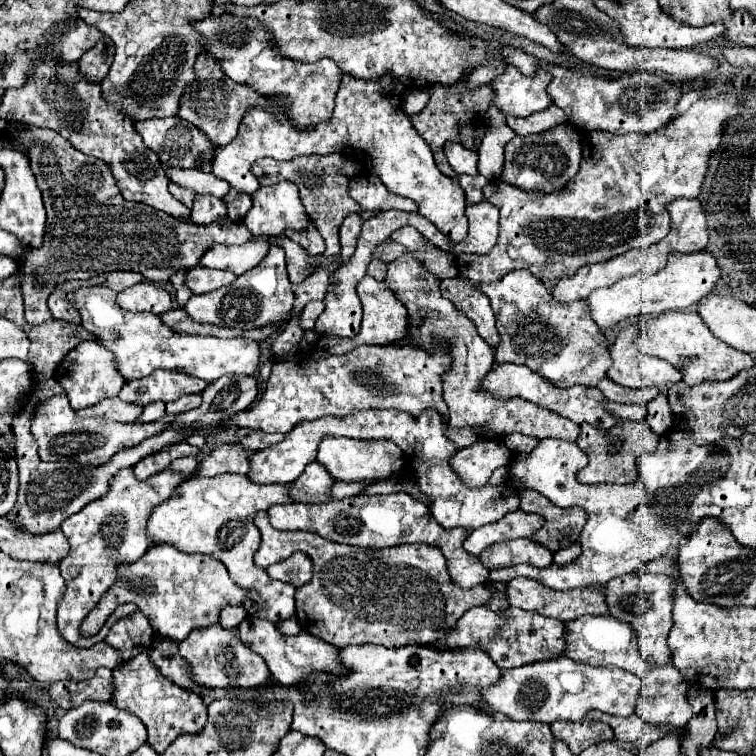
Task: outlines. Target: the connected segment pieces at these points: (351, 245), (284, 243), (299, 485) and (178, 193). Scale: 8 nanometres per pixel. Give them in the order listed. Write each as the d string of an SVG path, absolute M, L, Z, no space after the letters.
M355 214L345 218L345 222L341 226L341 262L349 260L353 256L357 240L359 240L361 224L363 224L363 220L359 220L359 216L355 216Z
M277 236L277 238L269 238L269 244L275 242L285 250L285 258L287 258L287 270L289 270L289 280L293 284L299 284L305 280L305 276L311 274L313 268L307 266L307 254L303 252L303 248L289 240L287 236Z
M311 462L303 474L293 482L291 494L297 502L327 502L329 490L333 486L333 478L319 466L319 462Z
M169 184L169 192L171 192L181 204L185 204L187 208L193 206L193 198L195 198L195 194L193 194L191 190L185 190L185 188L177 186L177 184Z

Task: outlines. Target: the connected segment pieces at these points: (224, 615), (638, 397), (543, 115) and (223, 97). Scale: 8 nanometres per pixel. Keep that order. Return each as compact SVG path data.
M227 606L221 610L221 616L219 616L219 624L223 628L235 628L239 626L239 622L247 616L245 608L243 606Z
M603 378L597 388L603 392L603 396L609 402L619 402L619 404L641 404L641 406L645 406L651 398L655 398L659 394L657 388L631 390L631 388L625 388L625 386L617 386L609 378Z
M551 104L547 110L543 112L535 112L527 118L507 118L507 126L511 130L515 130L515 134L521 136L529 136L529 134L541 134L549 128L555 128L559 124L567 122L565 112L559 110L555 104Z
M199 54L199 58L195 60L195 76L197 76L195 84L187 86L187 90L183 92L183 98L179 100L179 114L177 116L191 122L193 126L197 126L211 142L225 146L237 136L237 128L239 128L243 114L251 106L263 104L265 98L259 96L249 86L237 84L231 78L227 78L219 66L219 60L215 60L207 54Z

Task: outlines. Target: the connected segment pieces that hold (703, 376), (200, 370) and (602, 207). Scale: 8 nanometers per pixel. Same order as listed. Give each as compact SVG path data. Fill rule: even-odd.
M663 312L659 316L647 316L637 320L639 336L635 344L641 352L649 356L657 356L661 360L667 360L673 364L681 374L683 382L687 386L695 386L701 382L717 382L717 380L729 380L741 370L747 370L755 364L755 358L747 352L733 350L719 338L715 338L707 326L703 326L701 318L695 312Z
M91 286L71 292L69 300L77 304L83 328L95 334L97 342L113 352L115 368L125 380L145 378L157 368L193 374L205 382L213 382L225 374L253 374L259 370L259 344L255 340L177 334L155 314L133 314L119 308L115 296L117 294L107 286Z
M719 94L719 96L713 96L713 98L701 98L697 100L685 114L677 116L675 120L671 120L665 128L649 134L649 136L641 136L641 134L625 134L625 136L615 136L611 132L601 132L601 130L593 130L593 132L587 132L583 134L583 140L581 140L581 146L583 146L583 162L581 162L581 168L579 172L571 178L571 182L567 182L567 186L563 190L557 190L557 194L527 194L525 190L519 190L517 186L507 186L507 182L503 182L501 178L497 180L491 180L483 194L485 194L485 200L491 202L493 206L499 208L499 238L497 238L497 244L493 246L493 250L487 254L487 256L457 256L457 268L459 268L459 274L471 282L493 282L493 280L499 280L503 278L507 272L511 270L517 270L517 268L525 268L529 270L535 278L539 280L557 280L557 278L563 278L563 276L571 276L575 274L581 266L587 266L587 264L597 264L597 262L605 262L605 260L611 260L615 258L617 254L623 254L631 248L647 248L655 242L659 242L661 238L667 236L669 232L669 212L667 212L667 204L677 200L677 198L697 198L701 194L701 186L703 186L703 178L705 178L705 172L709 168L709 158L711 154L721 146L721 140L723 140L723 130L727 126L729 120L735 120L737 116L741 116L741 100L737 96L729 96L729 94Z

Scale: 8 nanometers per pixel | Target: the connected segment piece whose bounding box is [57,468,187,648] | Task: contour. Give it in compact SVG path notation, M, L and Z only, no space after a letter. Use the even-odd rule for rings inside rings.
M123 468L119 470L119 474L111 478L109 490L103 498L89 502L81 512L69 516L61 524L61 532L69 540L71 552L59 564L61 576L65 578L67 584L67 592L59 602L57 620L59 620L59 632L69 644L91 648L93 644L107 638L111 626L119 622L119 618L129 618L131 614L135 614L137 610L135 604L121 604L111 614L111 618L107 620L107 624L101 628L97 636L85 638L79 634L79 626L87 616L87 612L91 612L91 608L97 606L97 602L107 592L107 588L117 580L115 566L131 564L147 552L147 548L151 546L151 542L147 542L147 518L151 516L151 510L161 502L165 502L167 498L171 498L175 488L183 480L187 478L181 472L173 472L173 470L163 470L147 480L137 480L131 468Z

